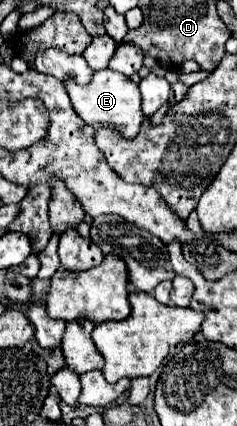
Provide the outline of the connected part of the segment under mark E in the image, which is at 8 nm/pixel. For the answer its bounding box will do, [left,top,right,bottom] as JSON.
[64,69,144,139]

